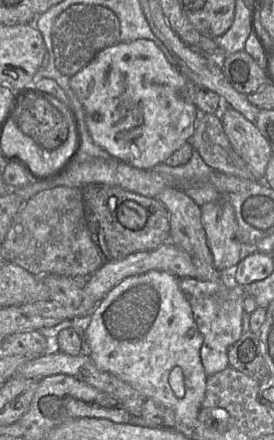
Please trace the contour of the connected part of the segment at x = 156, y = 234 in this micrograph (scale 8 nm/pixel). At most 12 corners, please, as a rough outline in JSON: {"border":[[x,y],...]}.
{"border":[[101,183],[81,190],[105,262],[169,242],[157,198]]}

